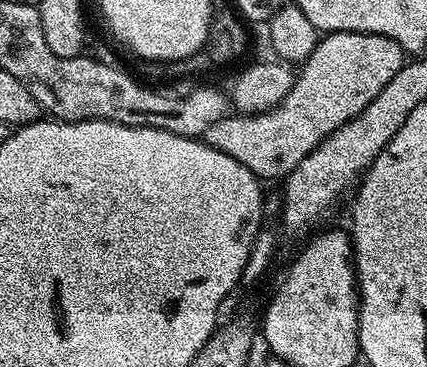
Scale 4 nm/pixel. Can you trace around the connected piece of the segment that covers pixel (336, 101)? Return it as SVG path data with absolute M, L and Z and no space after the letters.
M337 30L327 32L316 41L311 54L306 55L307 63L303 71L298 71L295 83L291 85L291 91L284 96L277 105L264 114L241 114L228 116L217 120L217 124L209 124L205 128L202 141L211 146L217 152L225 152L225 156L233 156L249 172L253 172L256 178L286 179L337 128L341 128L349 120L353 120L369 105L373 96L397 76L397 72L405 65L405 52L391 38L384 34L358 34L352 30Z

